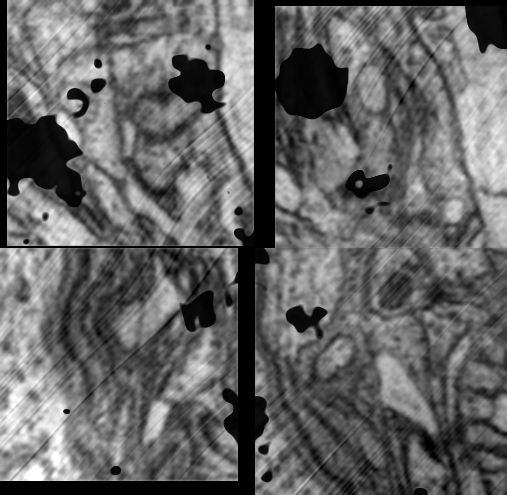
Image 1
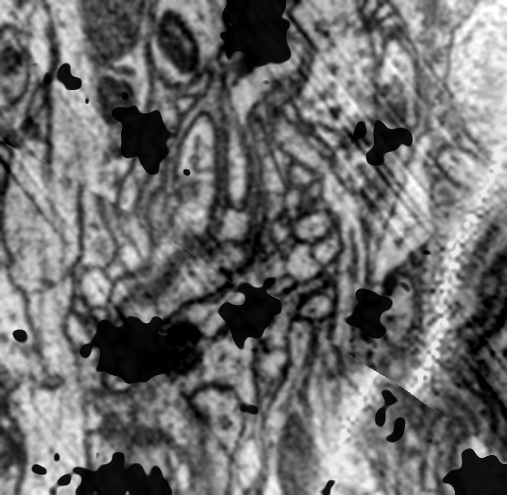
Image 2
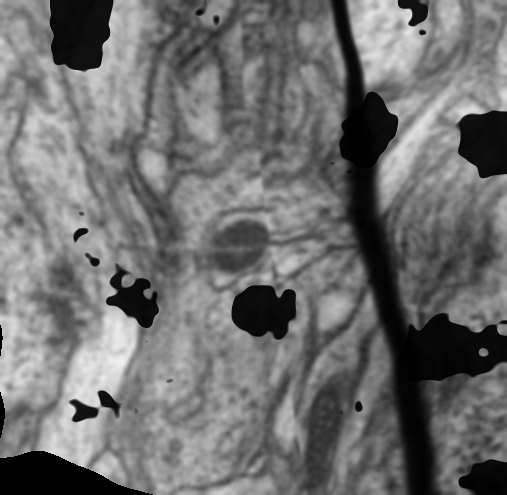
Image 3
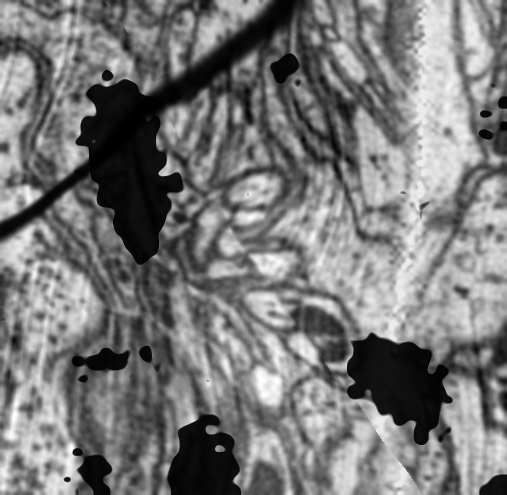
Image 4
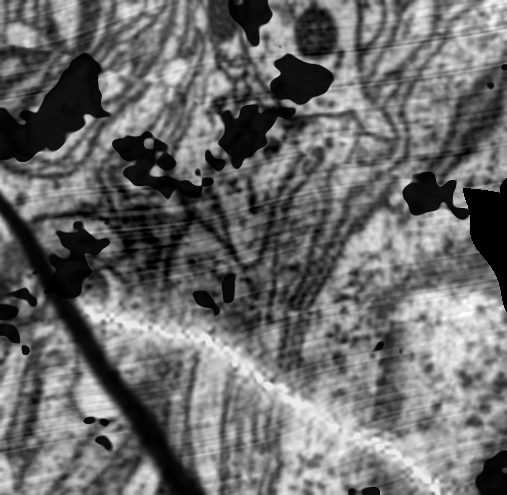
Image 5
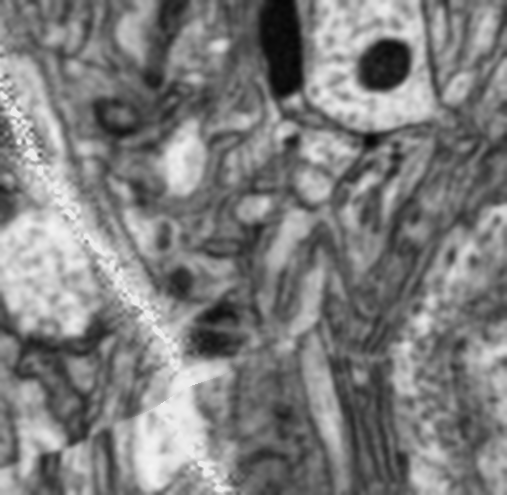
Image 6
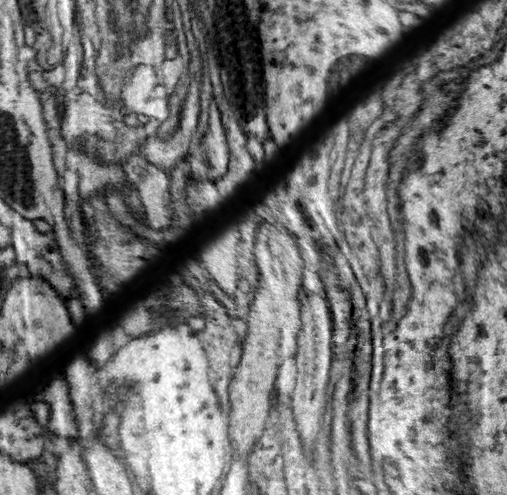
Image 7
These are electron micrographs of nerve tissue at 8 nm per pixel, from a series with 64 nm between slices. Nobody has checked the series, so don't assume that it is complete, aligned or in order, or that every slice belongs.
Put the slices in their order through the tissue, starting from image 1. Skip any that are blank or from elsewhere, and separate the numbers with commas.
1, 2, 3, 4, 5, 6, 7

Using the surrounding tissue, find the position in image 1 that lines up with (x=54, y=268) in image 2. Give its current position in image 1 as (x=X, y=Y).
(x=493, y=180)

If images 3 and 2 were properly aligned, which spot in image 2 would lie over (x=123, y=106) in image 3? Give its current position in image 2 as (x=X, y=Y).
(x=57, y=234)

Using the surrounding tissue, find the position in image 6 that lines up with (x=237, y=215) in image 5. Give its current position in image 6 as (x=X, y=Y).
(x=359, y=234)

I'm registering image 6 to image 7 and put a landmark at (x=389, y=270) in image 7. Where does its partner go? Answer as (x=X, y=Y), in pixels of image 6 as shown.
(x=383, y=293)

